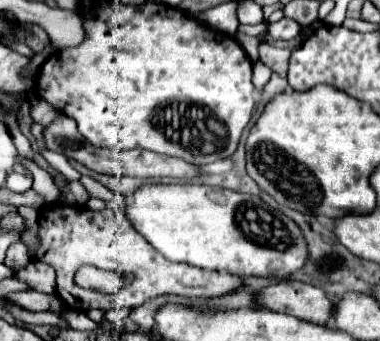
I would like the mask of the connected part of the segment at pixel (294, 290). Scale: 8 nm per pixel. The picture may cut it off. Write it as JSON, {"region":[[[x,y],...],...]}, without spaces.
{"region":[[[279,281],[265,287],[261,303],[277,313],[287,313],[303,321],[331,325],[331,307],[335,305],[323,289],[301,281]]]}

